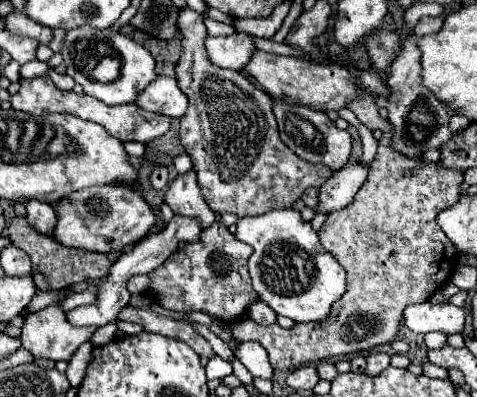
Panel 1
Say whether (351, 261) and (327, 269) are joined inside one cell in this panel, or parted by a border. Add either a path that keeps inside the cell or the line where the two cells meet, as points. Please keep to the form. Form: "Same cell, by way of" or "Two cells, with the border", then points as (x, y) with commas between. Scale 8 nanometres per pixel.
Two cells, with the border (296, 323), (323, 322), (329, 316), (332, 305), (341, 298), (346, 290), (346, 270), (321, 246), (318, 231)

